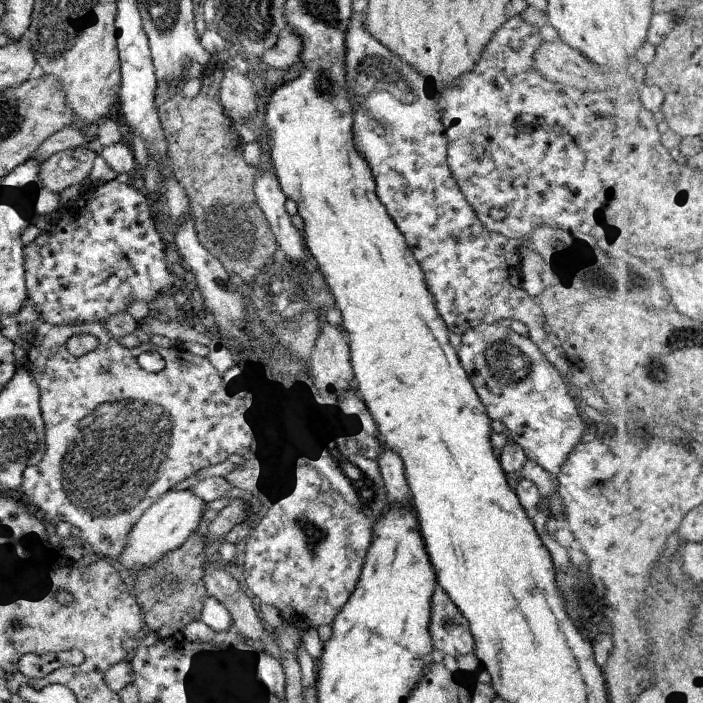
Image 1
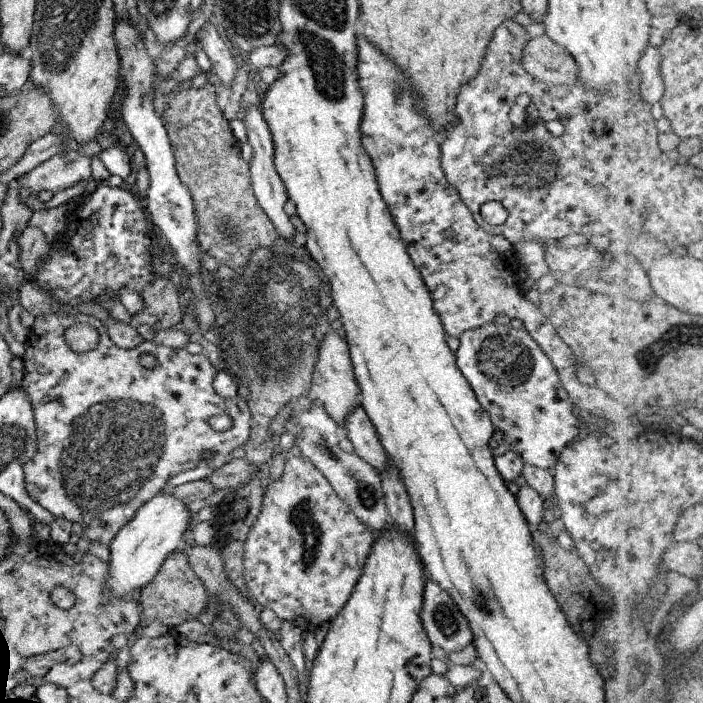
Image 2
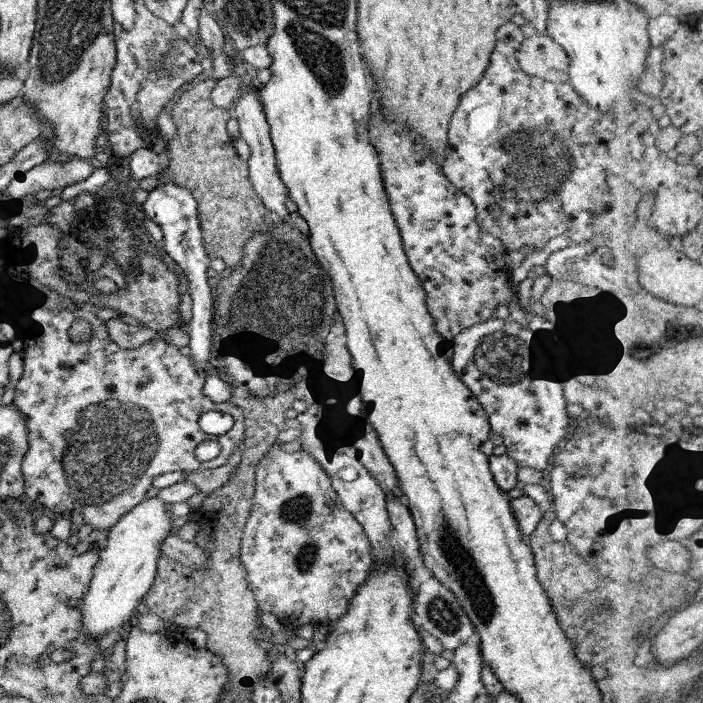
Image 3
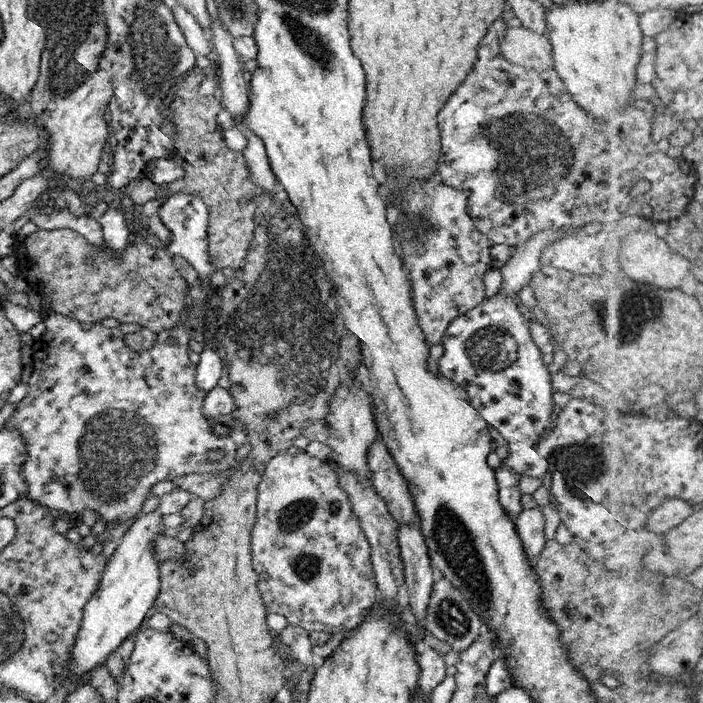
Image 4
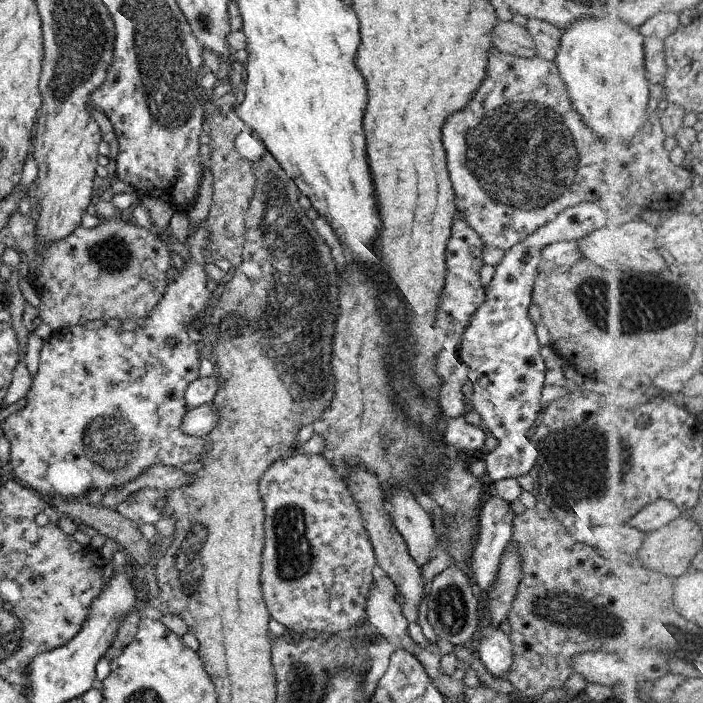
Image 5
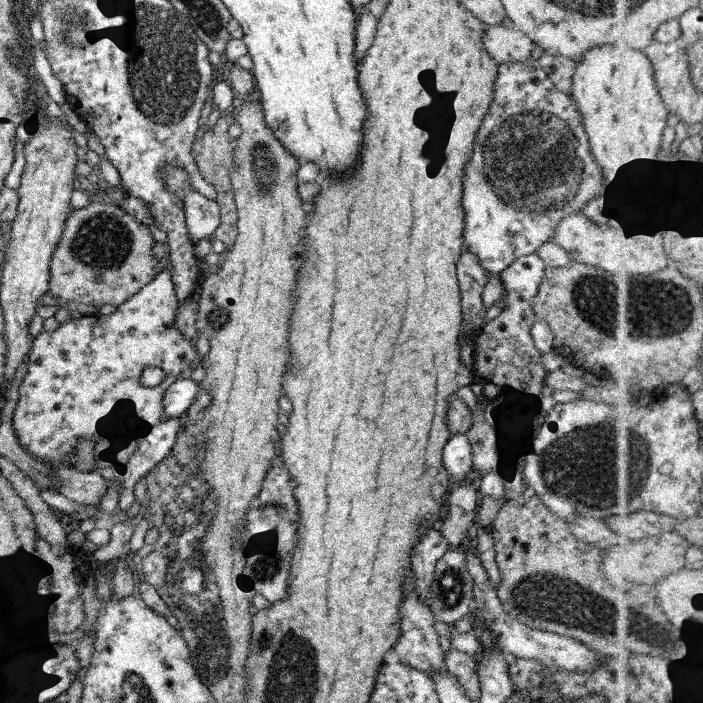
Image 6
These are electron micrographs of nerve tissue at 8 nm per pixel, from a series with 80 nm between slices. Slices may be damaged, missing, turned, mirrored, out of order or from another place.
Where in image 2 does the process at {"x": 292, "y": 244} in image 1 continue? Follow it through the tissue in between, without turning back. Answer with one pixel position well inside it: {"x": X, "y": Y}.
{"x": 265, "y": 183}

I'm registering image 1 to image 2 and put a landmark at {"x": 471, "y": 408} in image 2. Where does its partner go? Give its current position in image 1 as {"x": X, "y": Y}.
{"x": 471, "y": 408}

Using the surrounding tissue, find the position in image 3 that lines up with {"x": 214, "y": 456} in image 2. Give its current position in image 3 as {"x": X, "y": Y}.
{"x": 214, "y": 456}

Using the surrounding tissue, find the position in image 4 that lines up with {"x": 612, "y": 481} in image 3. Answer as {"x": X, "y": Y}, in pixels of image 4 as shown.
{"x": 603, "y": 473}

